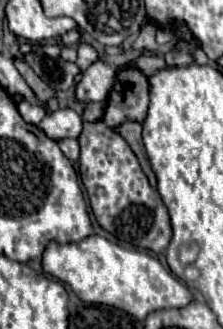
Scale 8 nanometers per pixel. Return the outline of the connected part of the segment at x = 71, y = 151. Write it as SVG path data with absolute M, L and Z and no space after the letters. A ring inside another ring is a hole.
M62 138L62 140L58 140L58 146L60 146L62 154L64 154L68 160L72 160L72 162L78 160L78 142L76 142L76 140L72 140L72 138Z

